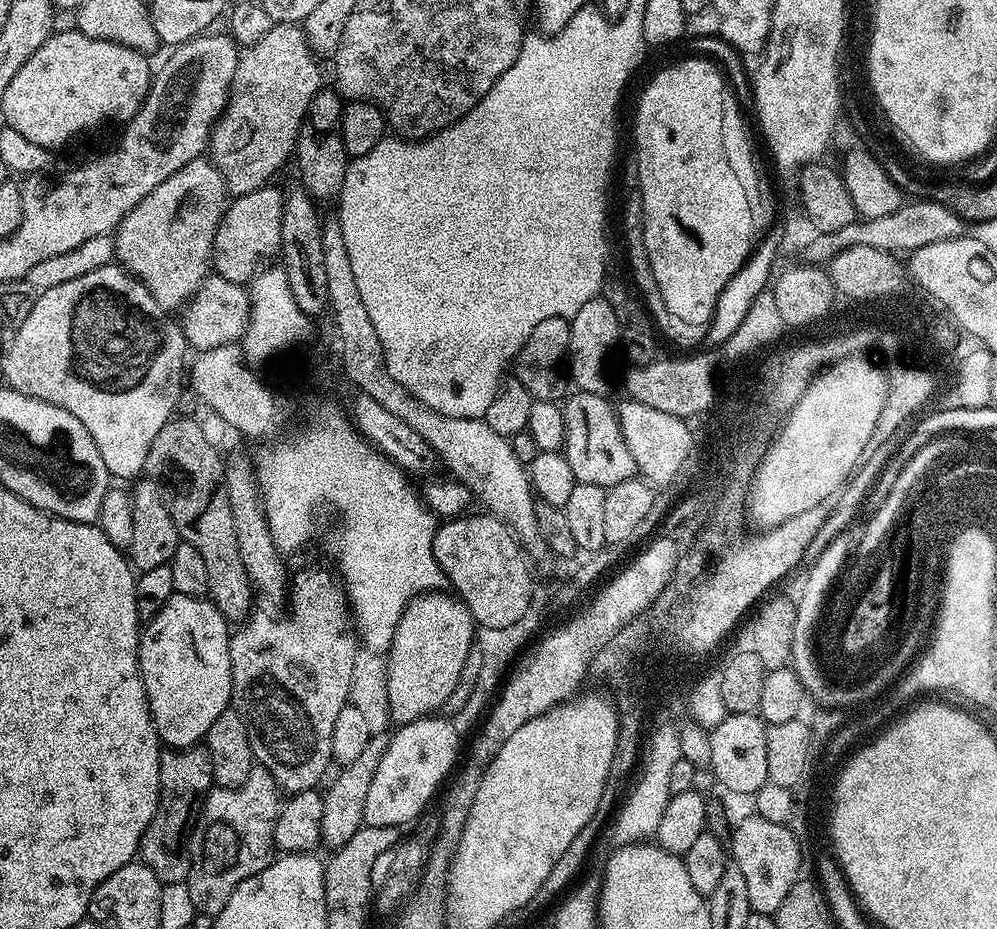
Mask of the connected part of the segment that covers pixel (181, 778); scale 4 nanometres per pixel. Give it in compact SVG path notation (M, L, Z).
M165 747L160 754L160 801L150 826L140 839L139 863L150 866L161 884L185 883L190 874L192 831L214 787L212 759L207 747Z

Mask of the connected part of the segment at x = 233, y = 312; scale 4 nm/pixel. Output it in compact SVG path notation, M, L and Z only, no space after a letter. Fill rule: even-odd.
M212 274L184 305L179 313L178 323L184 331L187 347L196 348L197 353L202 353L223 344L237 343L248 328L251 313L252 301L249 289L243 284L235 284L226 278Z

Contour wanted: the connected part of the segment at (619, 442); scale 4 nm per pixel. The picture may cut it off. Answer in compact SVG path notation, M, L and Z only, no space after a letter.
M582 391L575 395L569 395L563 405L566 442L562 451L566 462L570 462L570 470L574 470L577 484L594 483L610 489L623 480L633 479L637 475L634 454L630 454L628 437L620 426L620 417L614 404L612 408L611 399Z

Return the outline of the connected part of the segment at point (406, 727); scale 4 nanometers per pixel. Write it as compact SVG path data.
M440 714L423 716L421 720L399 725L395 729L397 732L391 733L386 750L378 762L378 770L374 770L374 779L370 781L370 791L366 794L365 824L403 829L404 824L410 823L411 820L419 821L425 815L424 807L433 803L432 795L441 791L442 785L453 775L458 764L456 755L460 752L460 736L456 733L455 726L442 717Z

